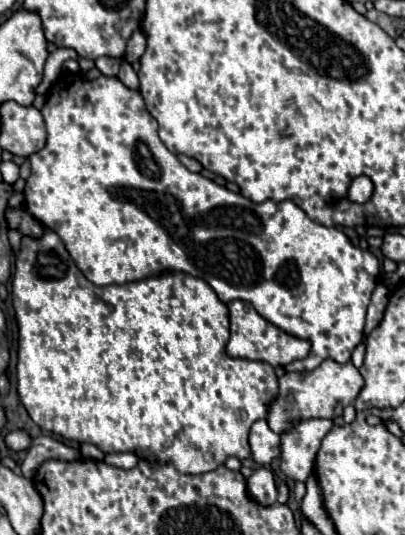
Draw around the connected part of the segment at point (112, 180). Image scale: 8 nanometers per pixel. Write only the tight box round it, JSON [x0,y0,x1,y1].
[24,75,380,371]

